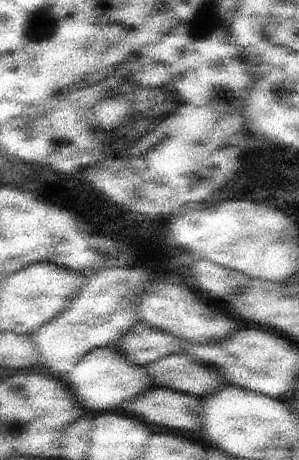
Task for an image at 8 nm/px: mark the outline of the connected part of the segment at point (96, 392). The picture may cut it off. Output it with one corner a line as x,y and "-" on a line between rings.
105,346
90,350
75,366
67,378
74,396
89,412
117,412
135,395
143,394
153,387
145,366
134,364
125,359
122,351
115,346

